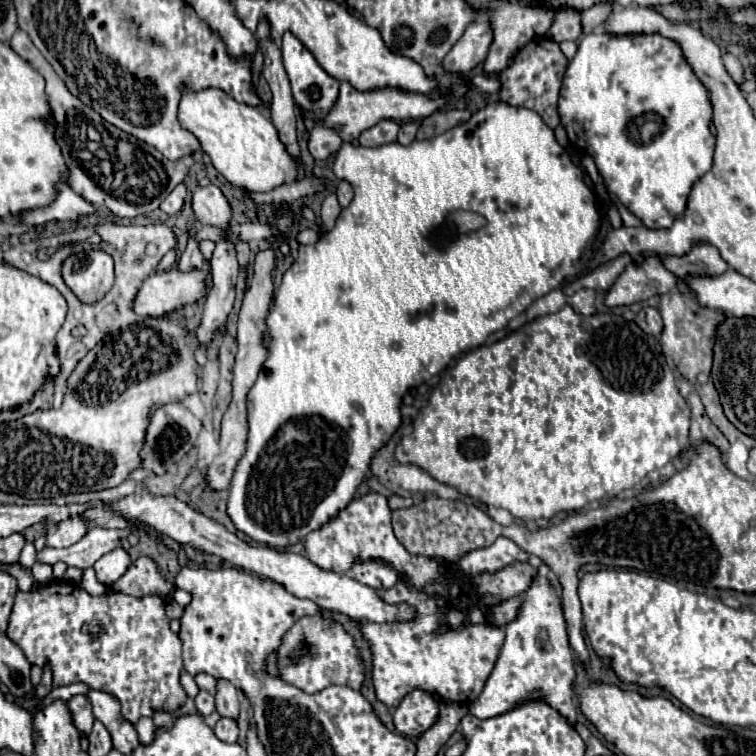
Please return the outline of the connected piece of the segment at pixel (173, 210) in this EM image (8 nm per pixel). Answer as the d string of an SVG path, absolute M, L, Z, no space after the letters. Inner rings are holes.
M179 184L179 186L177 186L177 188L175 188L175 190L161 202L159 208L171 216L171 214L177 214L177 212L181 210L183 200L185 200L185 186Z

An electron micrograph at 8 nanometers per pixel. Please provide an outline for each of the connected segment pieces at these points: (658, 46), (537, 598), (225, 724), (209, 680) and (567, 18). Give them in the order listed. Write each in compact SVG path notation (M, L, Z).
M659 34L583 36L563 78L559 116L563 128L571 134L571 142L593 156L609 192L651 230L671 228L683 216L695 180L711 170L715 136L709 130L709 94L685 62L679 46Z
M547 564L537 566L535 580L531 588L523 592L521 606L517 618L505 626L505 644L497 658L497 664L487 678L487 684L481 696L469 706L469 712L477 718L493 718L499 716L517 704L543 698L547 700L559 714L563 714L571 724L577 720L577 692L575 692L575 662L573 652L567 640L565 618L561 610L561 600L551 586Z
M221 718L215 726L215 736L227 744L235 744L237 742L237 722L229 718Z
M197 674L197 676L195 676L195 682L199 684L199 688L207 690L209 694L215 694L215 684L217 684L217 680L215 680L213 676L209 676L209 674Z
M573 8L559 10L555 14L555 22L549 30L549 38L555 42L565 42L565 40L577 40L581 36L581 18L579 12Z

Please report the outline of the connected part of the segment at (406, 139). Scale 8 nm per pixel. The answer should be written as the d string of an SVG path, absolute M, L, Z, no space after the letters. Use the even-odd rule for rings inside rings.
M417 122L401 124L401 130L399 130L399 144L411 144L411 142L415 140L417 130L419 130L419 124L417 124Z

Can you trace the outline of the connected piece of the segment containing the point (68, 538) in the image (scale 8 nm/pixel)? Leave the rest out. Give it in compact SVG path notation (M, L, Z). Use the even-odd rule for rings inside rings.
M71 518L67 522L59 522L49 526L47 530L47 546L51 548L67 548L79 542L87 534L87 526L81 518Z

